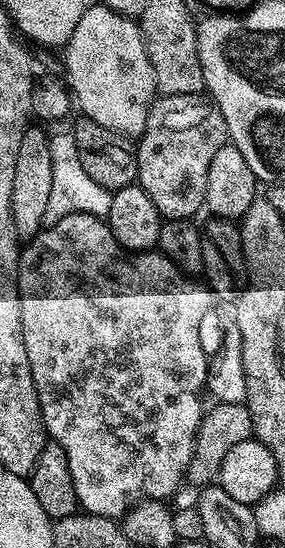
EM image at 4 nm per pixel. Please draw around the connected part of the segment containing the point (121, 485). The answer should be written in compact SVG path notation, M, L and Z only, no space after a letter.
M69 214L61 218L61 222L40 227L28 240L31 241L28 244L26 241L19 253L19 305L25 354L29 358L29 370L33 374L33 386L41 406L43 427L48 437L65 450L79 508L88 516L108 516L118 521L145 500L170 501L170 496L178 490L179 483L183 478L185 480L192 467L198 430L205 413L205 405L199 395L204 395L207 386L209 352L203 349L203 319L213 301L211 289L206 283L198 284L195 281L198 279L181 271L158 250L128 252L117 242L106 219L93 214Z

